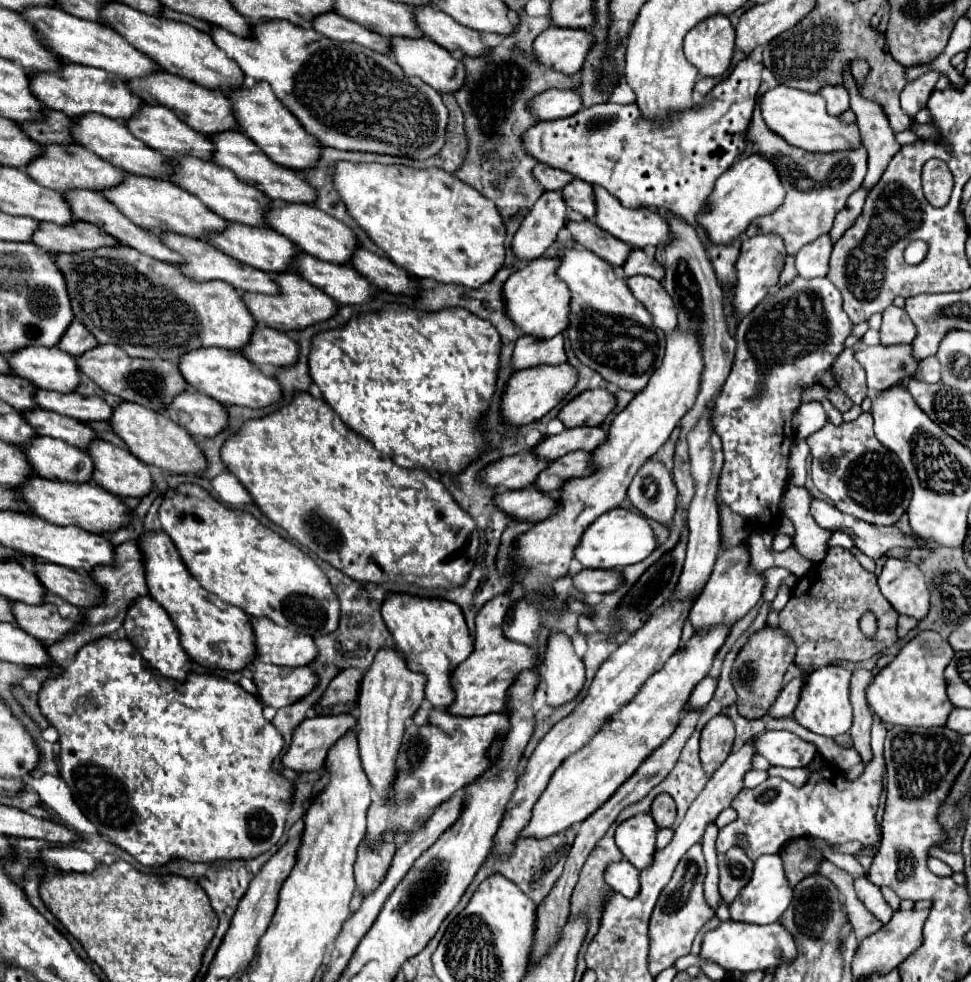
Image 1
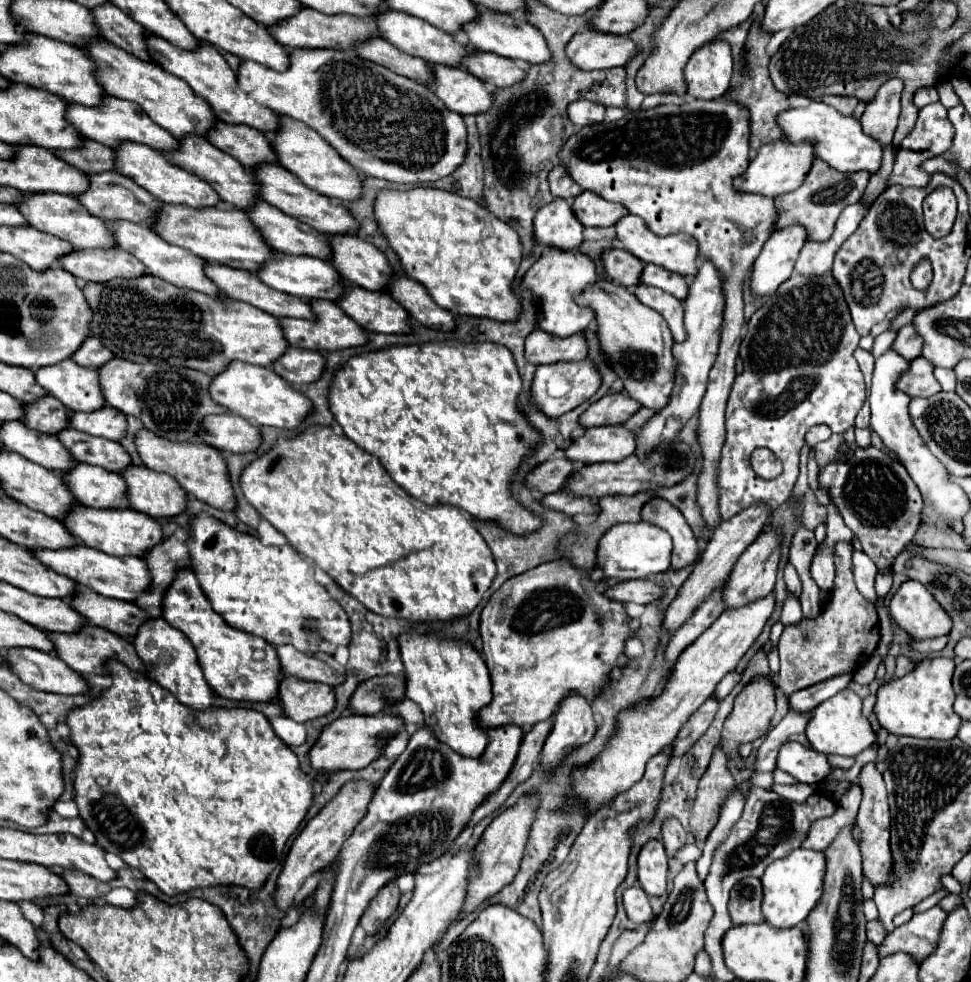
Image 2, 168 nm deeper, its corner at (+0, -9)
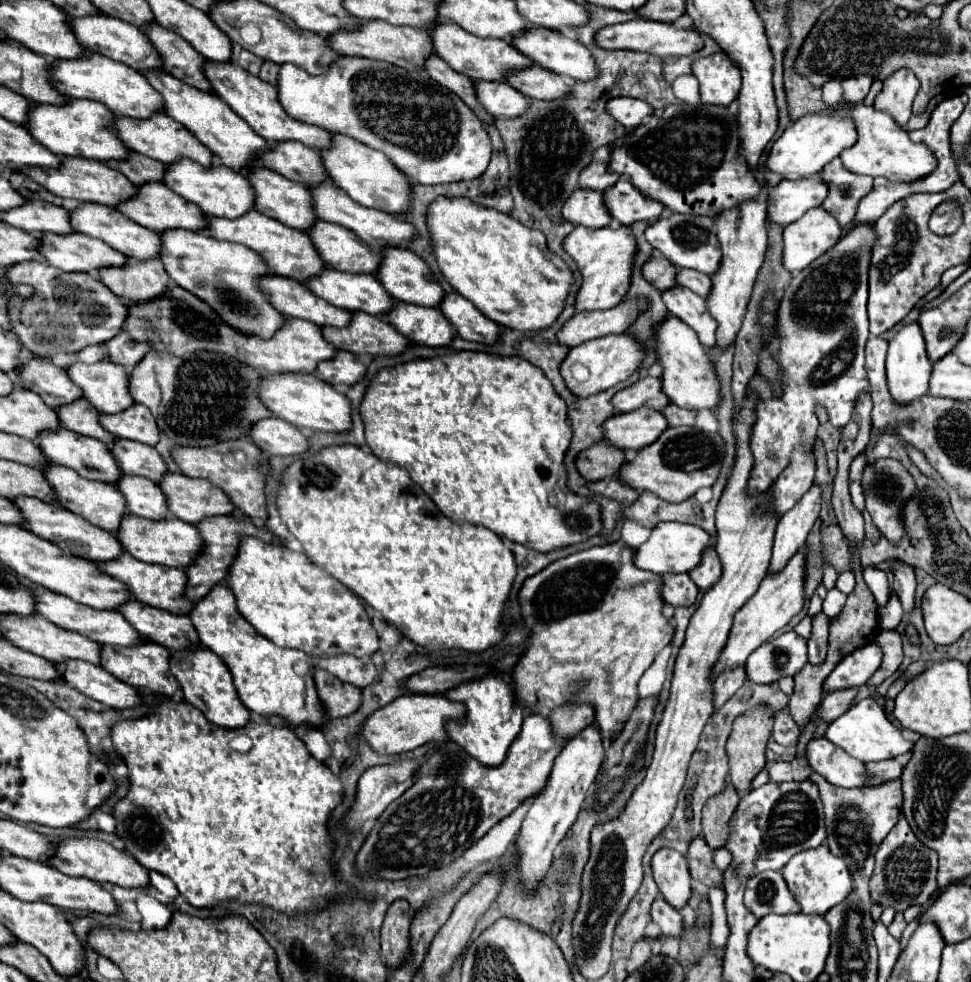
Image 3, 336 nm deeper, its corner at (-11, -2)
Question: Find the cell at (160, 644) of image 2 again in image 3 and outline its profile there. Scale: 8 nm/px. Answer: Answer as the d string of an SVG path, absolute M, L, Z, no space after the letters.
M199 648L195 652L185 652L185 650L175 652L173 650L171 652L171 672L181 684L185 700L191 706L199 708L205 714L205 718L213 722L215 726L235 730L235 728L245 728L245 724L251 720L249 710L243 706L243 702L237 696L229 668L211 650L207 648Z

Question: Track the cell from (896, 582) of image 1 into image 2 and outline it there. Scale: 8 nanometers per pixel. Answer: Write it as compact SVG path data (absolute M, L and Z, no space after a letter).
M904 581L890 599L892 619L914 639L928 639L946 635L952 627L932 593L918 581Z

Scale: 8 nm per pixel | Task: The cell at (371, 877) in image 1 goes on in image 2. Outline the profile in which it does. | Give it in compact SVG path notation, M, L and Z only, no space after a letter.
M386 883L378 893L376 899L372 899L372 903L368 905L368 911L364 911L360 925L366 929L368 935L376 933L378 927L394 913L394 909L398 907L398 899L400 899L400 889L396 887L396 883Z

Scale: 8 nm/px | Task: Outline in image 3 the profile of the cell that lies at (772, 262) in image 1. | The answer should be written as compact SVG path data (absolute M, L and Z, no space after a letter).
M811 208L803 218L785 226L783 264L789 272L807 268L815 258L825 254L841 238L839 222L823 208Z

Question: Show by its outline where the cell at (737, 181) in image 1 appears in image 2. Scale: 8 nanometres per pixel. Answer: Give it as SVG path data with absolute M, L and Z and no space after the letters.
M780 139L776 143L764 145L758 149L758 155L750 161L750 167L746 169L746 173L738 175L734 179L734 189L740 193L758 193L758 195L766 195L766 197L776 197L782 193L790 193L794 189L798 189L812 165L814 159L814 149L812 143L788 143L786 139Z

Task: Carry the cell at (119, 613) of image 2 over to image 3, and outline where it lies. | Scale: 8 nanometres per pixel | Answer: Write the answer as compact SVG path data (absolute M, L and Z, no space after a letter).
M131 600L119 608L127 622L139 630L141 636L169 650L175 648L199 648L199 636L189 616L175 616L159 608L151 608L137 600Z

